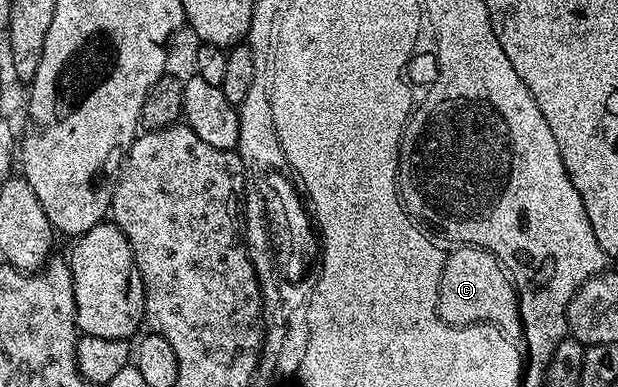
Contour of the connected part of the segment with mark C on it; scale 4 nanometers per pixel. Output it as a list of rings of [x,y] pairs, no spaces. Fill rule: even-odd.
[[[457,246],[444,261],[442,279],[439,281],[439,315],[447,325],[468,326],[472,324],[497,325],[498,319],[514,319],[512,291],[494,265],[497,258],[476,246]]]

